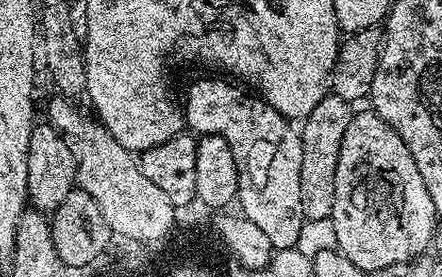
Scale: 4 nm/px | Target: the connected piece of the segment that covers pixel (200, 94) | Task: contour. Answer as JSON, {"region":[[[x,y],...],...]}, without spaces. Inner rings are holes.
{"region":[[[199,79],[188,89],[187,104],[184,102],[181,107],[186,126],[199,135],[219,135],[227,142],[237,165],[237,203],[243,206],[240,207],[242,214],[253,221],[253,225],[257,225],[265,237],[269,237],[272,248],[294,248],[305,222],[301,209],[301,141],[296,128],[291,128],[294,126],[289,120],[277,113],[277,109],[273,109],[273,105],[269,105],[262,97],[246,95],[241,88],[226,83],[231,81],[223,79]]]}

